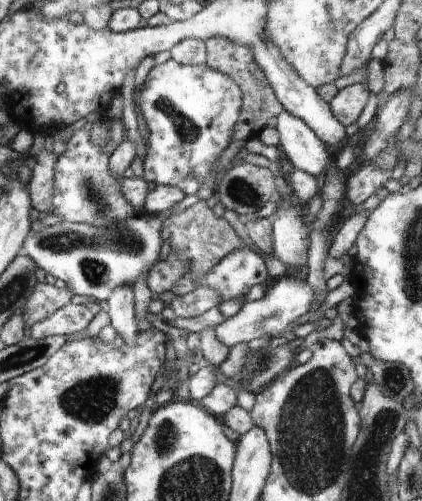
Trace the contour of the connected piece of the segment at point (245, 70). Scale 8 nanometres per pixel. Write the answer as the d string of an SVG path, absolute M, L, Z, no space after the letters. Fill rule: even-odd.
M223 37L210 38L206 40L205 44L205 63L212 69L220 70L223 74L230 76L242 92L242 107L230 143L236 140L247 141L250 138L256 138L260 134L260 130L266 126L267 120L277 116L283 110L271 83L259 65L254 62L252 52L246 46L237 44L235 41L231 42Z

